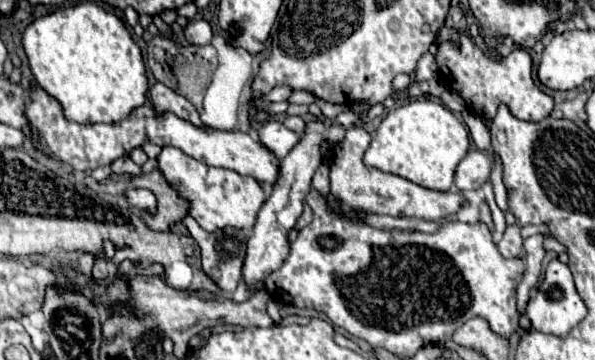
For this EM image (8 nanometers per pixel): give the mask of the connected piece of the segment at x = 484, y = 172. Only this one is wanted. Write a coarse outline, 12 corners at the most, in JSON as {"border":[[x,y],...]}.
{"border":[[469,151],[455,175],[459,191],[489,181],[493,157]]}

